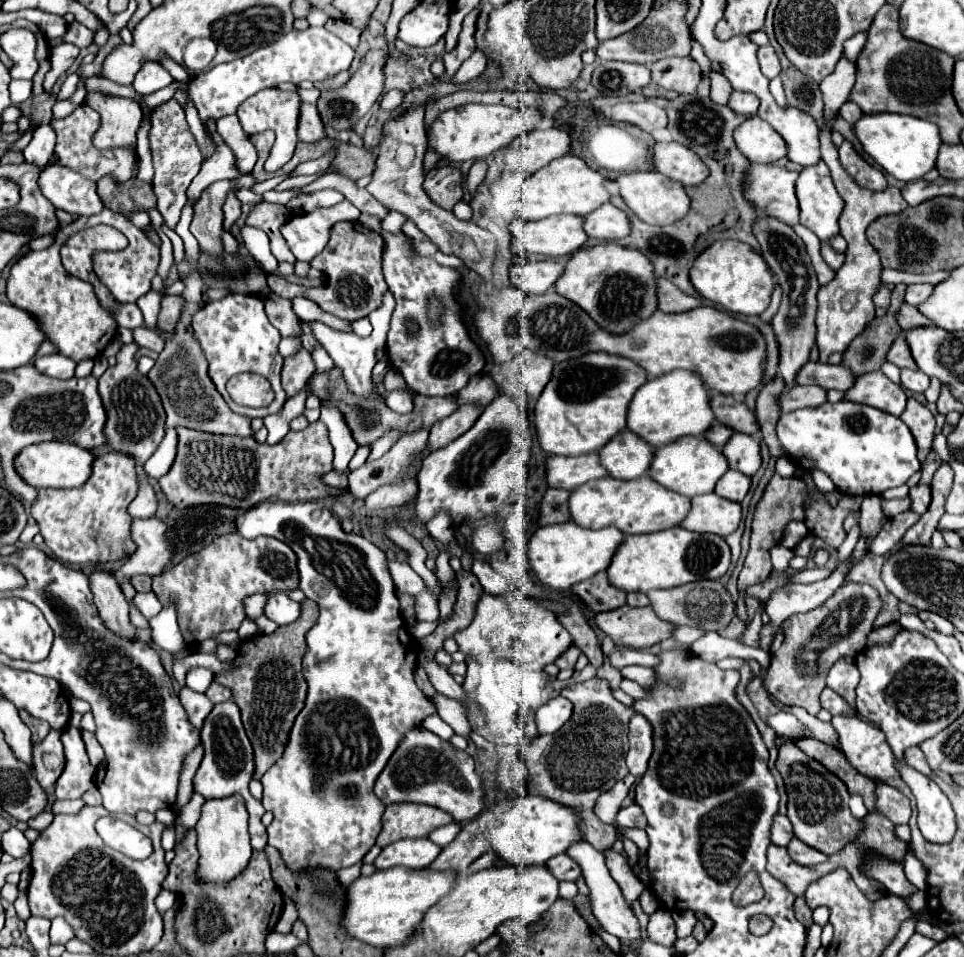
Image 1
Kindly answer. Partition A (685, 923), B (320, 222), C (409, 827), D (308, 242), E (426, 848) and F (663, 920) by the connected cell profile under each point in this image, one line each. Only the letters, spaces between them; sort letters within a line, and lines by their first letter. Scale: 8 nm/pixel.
A
B D
C
E
F

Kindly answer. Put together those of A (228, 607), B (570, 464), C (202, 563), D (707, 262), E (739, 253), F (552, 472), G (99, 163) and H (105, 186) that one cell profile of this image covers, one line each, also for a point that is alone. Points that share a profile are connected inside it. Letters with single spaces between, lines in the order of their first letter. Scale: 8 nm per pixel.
A C
B F
D E
G
H

